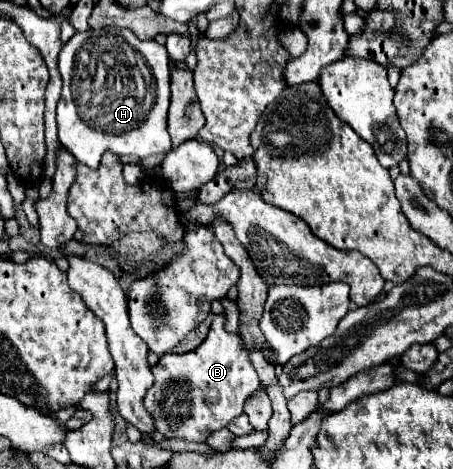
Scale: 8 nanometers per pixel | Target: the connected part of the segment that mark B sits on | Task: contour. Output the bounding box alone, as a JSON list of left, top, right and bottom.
[146,315,260,443]

